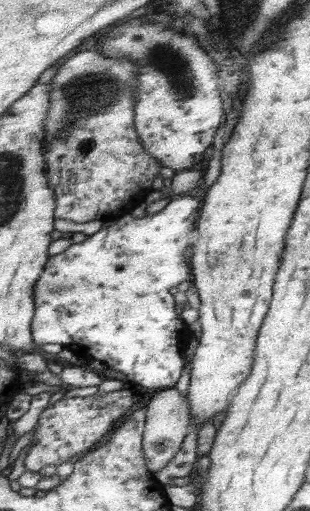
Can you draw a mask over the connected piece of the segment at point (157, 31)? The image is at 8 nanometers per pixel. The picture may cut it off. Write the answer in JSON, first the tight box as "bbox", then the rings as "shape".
{"bbox":[96,18,225,172],"shape":[[[137,18],[115,27],[96,48],[103,50],[111,58],[128,58],[137,63],[140,71],[136,76],[136,92],[141,102],[137,102],[136,106],[136,128],[144,147],[152,156],[175,172],[191,169],[203,160],[207,149],[215,140],[215,132],[225,120],[225,102],[219,87],[219,66],[201,46],[199,36],[175,32],[171,28],[165,30],[163,26],[153,26],[145,18]]]}

